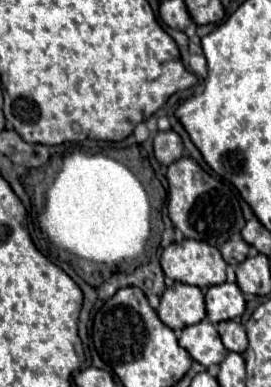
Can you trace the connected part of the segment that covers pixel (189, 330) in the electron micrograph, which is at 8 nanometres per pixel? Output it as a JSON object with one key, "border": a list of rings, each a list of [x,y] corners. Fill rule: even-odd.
{"border":[[[201,321],[197,325],[189,325],[181,331],[179,345],[189,351],[189,355],[201,365],[209,367],[213,363],[221,363],[227,355],[227,349],[221,343],[221,337],[211,321]]]}

